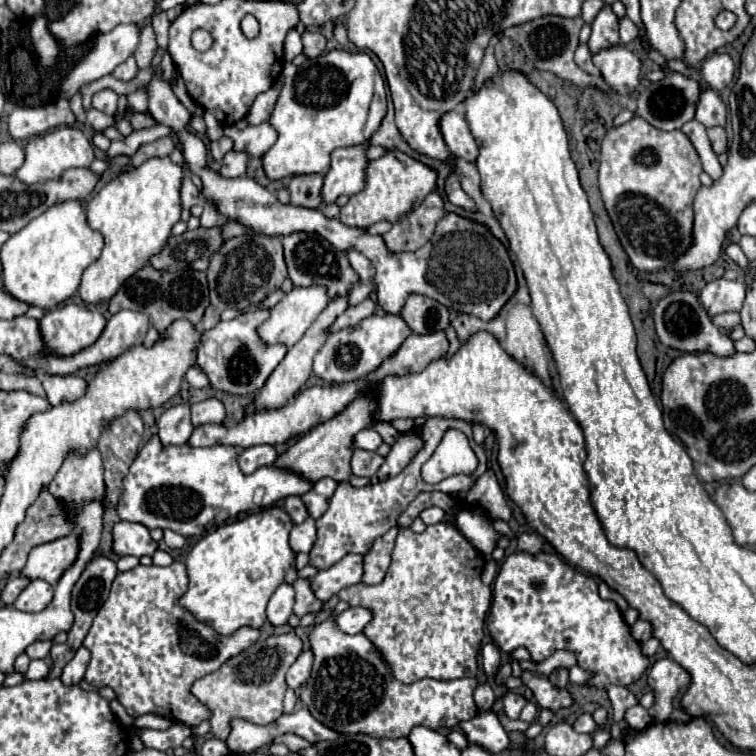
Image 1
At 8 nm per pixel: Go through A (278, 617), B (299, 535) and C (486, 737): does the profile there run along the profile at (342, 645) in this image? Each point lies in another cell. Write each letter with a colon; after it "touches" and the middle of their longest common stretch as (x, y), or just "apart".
A: apart
B: apart
C: touches (467, 719)

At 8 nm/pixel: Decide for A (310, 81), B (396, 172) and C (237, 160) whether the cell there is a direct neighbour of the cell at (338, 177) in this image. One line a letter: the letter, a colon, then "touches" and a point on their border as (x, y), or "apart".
A: touches (335, 149)
B: touches (364, 181)
C: apart

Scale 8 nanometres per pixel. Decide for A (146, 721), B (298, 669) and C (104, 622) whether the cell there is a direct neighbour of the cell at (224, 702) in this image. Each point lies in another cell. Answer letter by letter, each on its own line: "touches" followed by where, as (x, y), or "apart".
A: apart
B: touches (290, 667)
C: touches (215, 671)

